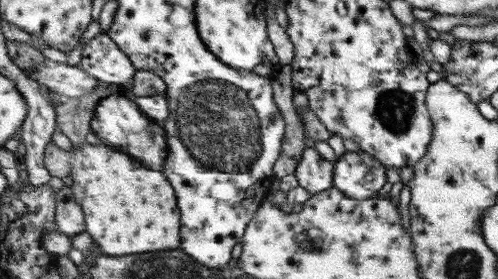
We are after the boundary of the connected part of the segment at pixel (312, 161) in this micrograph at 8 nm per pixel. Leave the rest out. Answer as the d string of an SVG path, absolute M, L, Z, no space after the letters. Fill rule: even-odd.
M305 148L295 174L300 186L315 195L334 186L334 169L335 162L323 159L315 148Z

